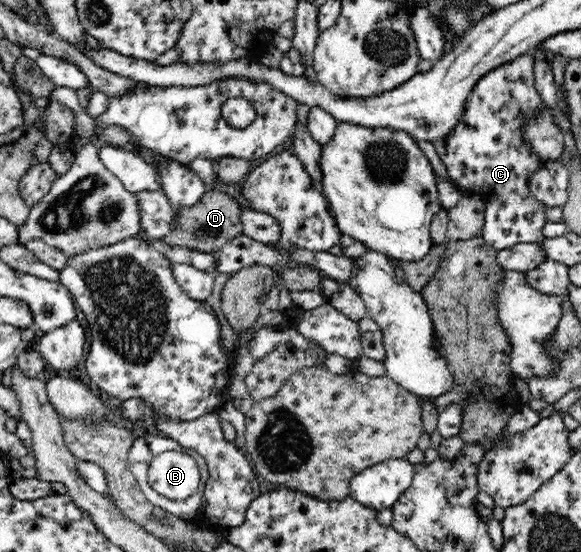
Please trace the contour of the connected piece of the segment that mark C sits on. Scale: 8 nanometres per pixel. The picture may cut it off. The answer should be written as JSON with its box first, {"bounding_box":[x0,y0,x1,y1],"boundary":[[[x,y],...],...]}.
{"bounding_box":[432,53,548,252],"boundary":[[[525,53],[482,76],[469,92],[464,102],[465,110],[461,113],[453,130],[432,142],[449,179],[455,182],[463,196],[475,196],[487,206],[480,236],[489,247],[495,248],[498,252],[515,247],[515,244],[542,242],[545,238],[543,227],[548,223],[545,217],[548,207],[537,200],[529,189],[530,179],[535,174],[535,170],[541,168],[543,161],[531,147],[527,147],[527,143],[521,137],[521,124],[533,112],[546,106],[535,88],[533,78],[535,59],[533,53]]]}

